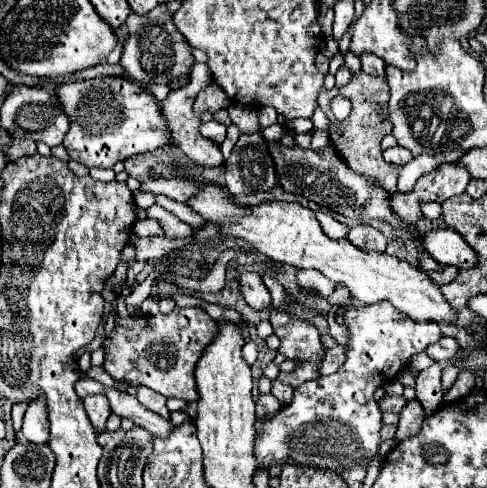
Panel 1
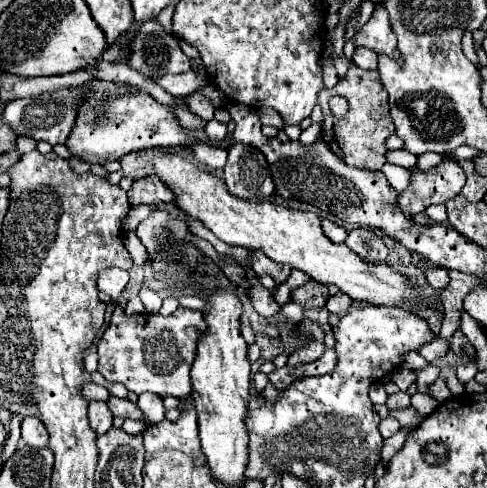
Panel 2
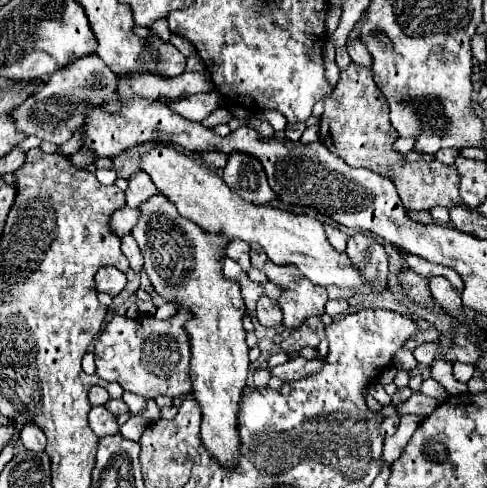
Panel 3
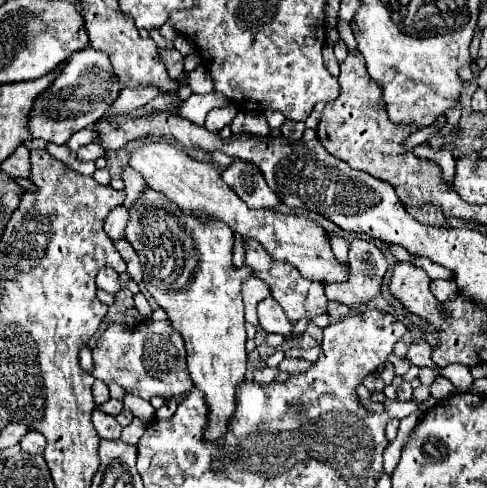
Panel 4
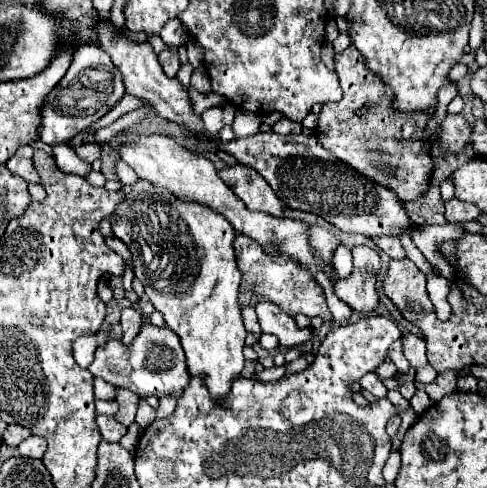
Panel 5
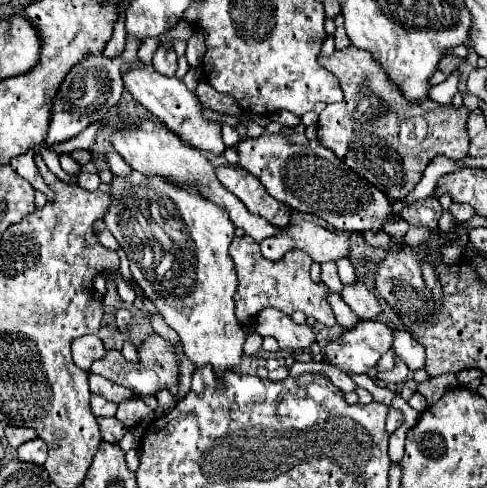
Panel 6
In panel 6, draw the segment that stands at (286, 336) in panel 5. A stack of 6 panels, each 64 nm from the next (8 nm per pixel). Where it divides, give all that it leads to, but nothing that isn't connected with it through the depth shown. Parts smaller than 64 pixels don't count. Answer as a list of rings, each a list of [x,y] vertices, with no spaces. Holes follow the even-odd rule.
[[[264,308],[256,316],[260,336],[274,336],[280,350],[302,350],[314,342],[314,332],[308,324],[296,324],[288,314],[280,314],[276,308]]]

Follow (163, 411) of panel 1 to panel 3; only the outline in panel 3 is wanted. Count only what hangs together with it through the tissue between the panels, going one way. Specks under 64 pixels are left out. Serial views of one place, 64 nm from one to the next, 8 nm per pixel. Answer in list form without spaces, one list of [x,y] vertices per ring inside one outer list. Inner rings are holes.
[[[152,398],[146,400],[146,408],[144,408],[144,412],[142,412],[142,418],[144,418],[148,424],[152,424],[152,422],[156,422],[156,420],[160,418],[160,408],[158,408],[158,404],[156,404]]]

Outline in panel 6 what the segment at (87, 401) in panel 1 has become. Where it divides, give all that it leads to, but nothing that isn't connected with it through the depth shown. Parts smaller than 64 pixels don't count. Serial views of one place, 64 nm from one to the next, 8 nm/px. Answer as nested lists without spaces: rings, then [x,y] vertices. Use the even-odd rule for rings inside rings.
[[[98,418],[98,424],[100,424],[100,432],[102,432],[102,438],[106,442],[120,442],[122,436],[126,434],[126,426],[122,422],[118,422],[116,418]]]

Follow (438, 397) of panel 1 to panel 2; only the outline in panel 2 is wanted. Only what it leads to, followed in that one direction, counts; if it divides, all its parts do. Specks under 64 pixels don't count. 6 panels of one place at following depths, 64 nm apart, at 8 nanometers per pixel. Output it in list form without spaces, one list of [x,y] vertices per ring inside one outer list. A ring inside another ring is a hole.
[[[429,364],[417,374],[418,392],[429,395],[428,388],[440,374],[440,368]]]

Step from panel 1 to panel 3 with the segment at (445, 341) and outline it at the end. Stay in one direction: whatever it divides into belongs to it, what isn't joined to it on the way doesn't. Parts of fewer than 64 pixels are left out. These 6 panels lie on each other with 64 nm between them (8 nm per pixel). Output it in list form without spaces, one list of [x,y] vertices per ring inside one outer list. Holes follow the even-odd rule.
[[[426,342],[426,344],[420,344],[416,350],[414,350],[414,358],[424,364],[424,366],[430,366],[434,362],[434,354],[440,352],[440,344],[438,342]]]

